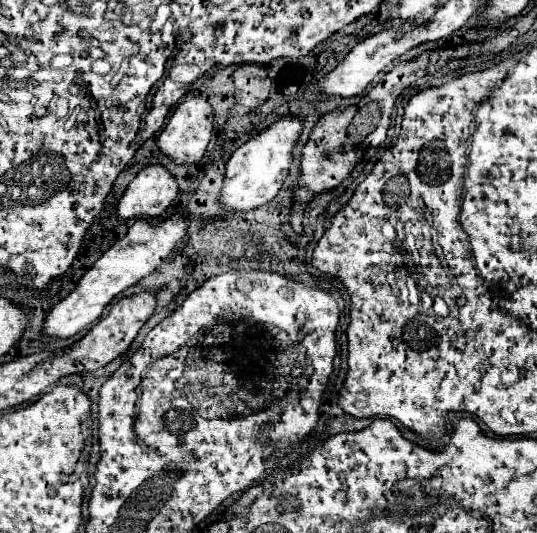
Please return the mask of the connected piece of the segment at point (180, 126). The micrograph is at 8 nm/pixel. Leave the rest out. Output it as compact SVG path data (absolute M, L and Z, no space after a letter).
M189 98L177 106L165 130L157 138L157 144L161 154L171 158L175 164L197 164L207 150L211 134L213 134L213 112L209 102L205 98Z

